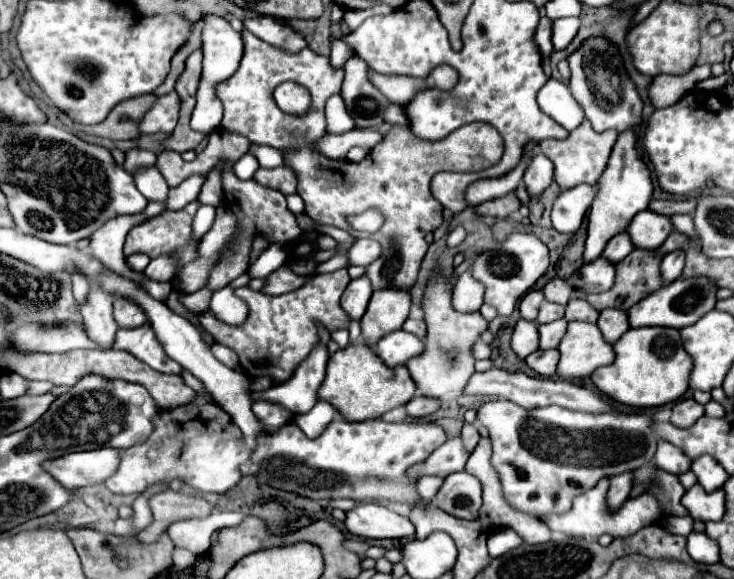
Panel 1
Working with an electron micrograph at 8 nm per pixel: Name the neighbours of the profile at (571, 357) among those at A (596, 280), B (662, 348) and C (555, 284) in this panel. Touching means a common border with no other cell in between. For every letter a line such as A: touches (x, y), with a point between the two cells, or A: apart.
A: apart
B: touches (605, 365)
C: apart

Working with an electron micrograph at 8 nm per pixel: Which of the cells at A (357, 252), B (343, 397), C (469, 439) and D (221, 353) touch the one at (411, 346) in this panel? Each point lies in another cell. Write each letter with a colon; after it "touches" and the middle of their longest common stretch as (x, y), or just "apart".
A: apart
B: touches (384, 362)
C: apart
D: apart

